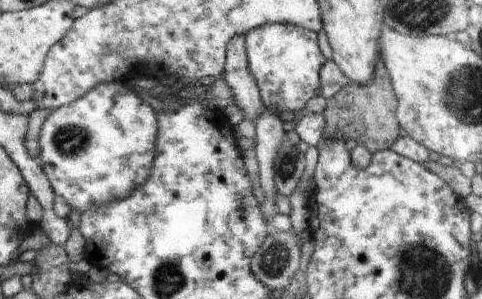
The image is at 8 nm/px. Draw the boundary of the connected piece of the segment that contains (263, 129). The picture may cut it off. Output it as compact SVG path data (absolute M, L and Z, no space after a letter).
M267 109L264 110L264 113L258 118L255 123L256 134L254 136L255 144L257 143L257 148L255 149L255 155L257 158L259 173L259 185L261 186L261 191L263 195L273 198L274 201L274 175L273 175L273 160L276 156L277 148L283 143L286 133L283 130L283 121L279 118L277 113Z

